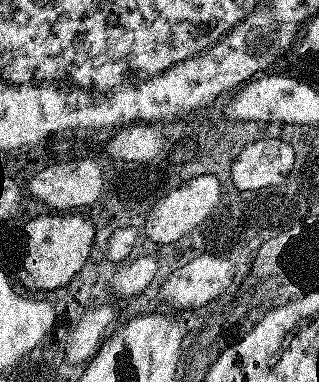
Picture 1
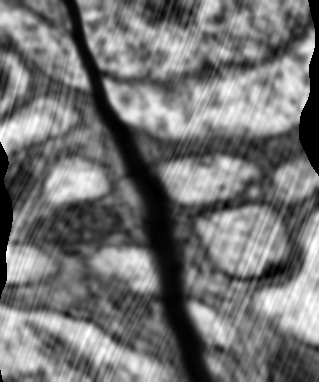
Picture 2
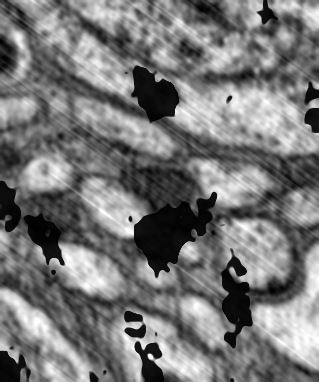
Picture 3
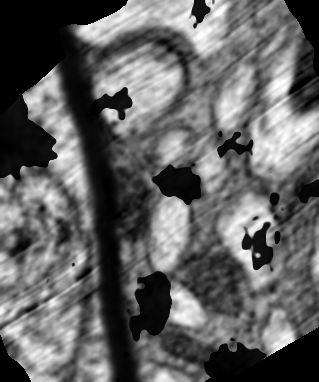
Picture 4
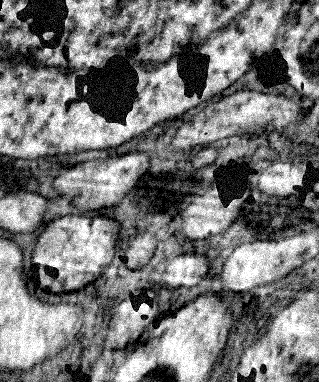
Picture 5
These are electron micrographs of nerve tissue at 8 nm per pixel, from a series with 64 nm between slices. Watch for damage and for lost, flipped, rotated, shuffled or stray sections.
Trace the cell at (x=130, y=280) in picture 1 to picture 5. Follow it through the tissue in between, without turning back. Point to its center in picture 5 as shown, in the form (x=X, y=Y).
(x=186, y=271)

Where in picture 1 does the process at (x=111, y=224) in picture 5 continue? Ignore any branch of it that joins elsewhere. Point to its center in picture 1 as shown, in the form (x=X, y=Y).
(x=50, y=250)

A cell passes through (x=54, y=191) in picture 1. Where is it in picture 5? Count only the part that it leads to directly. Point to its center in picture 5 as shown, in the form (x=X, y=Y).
(x=95, y=185)

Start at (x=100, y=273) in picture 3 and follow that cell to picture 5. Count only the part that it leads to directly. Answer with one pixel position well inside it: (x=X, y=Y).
(x=256, y=265)

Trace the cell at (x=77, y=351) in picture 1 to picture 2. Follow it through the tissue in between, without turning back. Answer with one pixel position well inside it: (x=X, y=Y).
(x=204, y=322)

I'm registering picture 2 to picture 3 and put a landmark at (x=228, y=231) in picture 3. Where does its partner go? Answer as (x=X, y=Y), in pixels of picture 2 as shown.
(x=205, y=228)

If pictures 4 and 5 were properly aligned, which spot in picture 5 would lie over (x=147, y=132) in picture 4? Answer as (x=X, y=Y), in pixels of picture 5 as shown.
(x=112, y=240)

